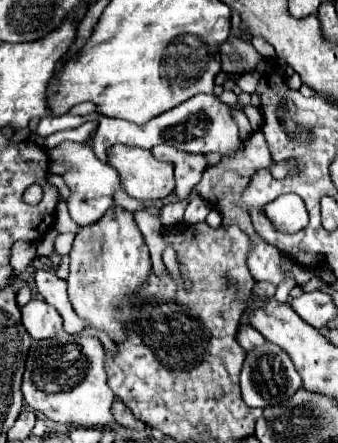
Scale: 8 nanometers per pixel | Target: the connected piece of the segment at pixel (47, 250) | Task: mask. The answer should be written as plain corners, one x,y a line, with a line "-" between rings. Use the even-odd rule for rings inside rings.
50,230
40,242
36,242
36,258
42,256
50,256
54,252
54,238
56,238
56,230

